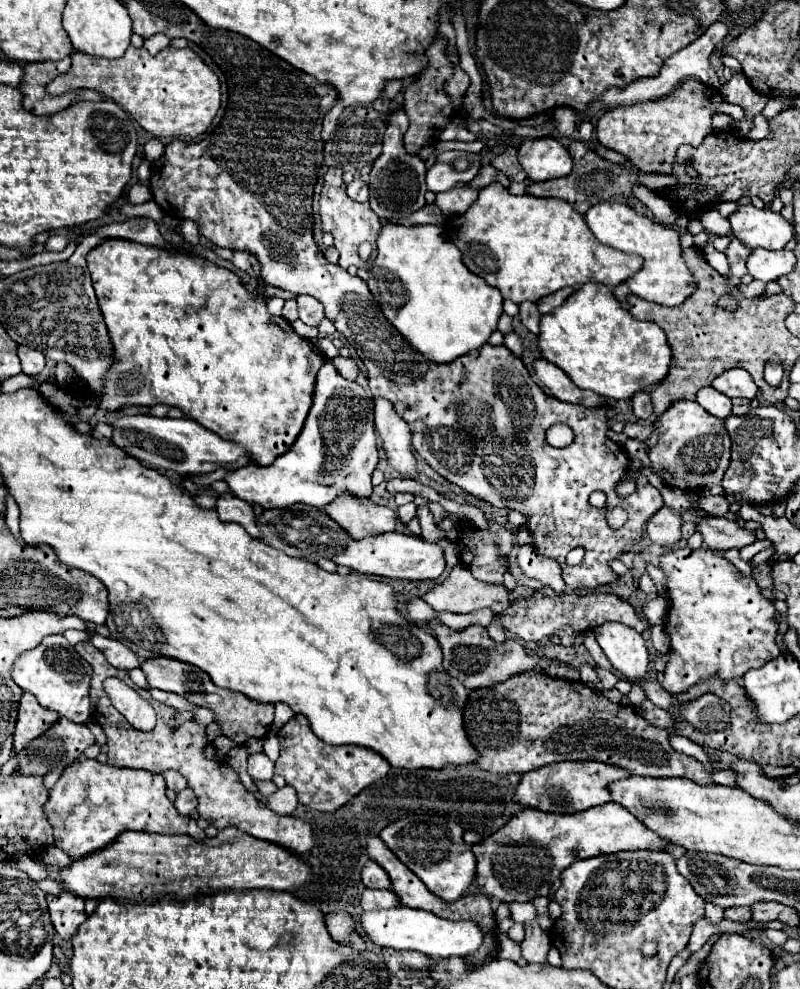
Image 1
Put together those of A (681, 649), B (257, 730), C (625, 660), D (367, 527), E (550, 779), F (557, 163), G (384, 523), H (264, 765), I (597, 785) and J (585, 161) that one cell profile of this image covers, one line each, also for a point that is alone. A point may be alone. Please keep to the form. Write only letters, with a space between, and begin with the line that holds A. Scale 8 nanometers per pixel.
A
B
C
D G
E I
F
H
J

